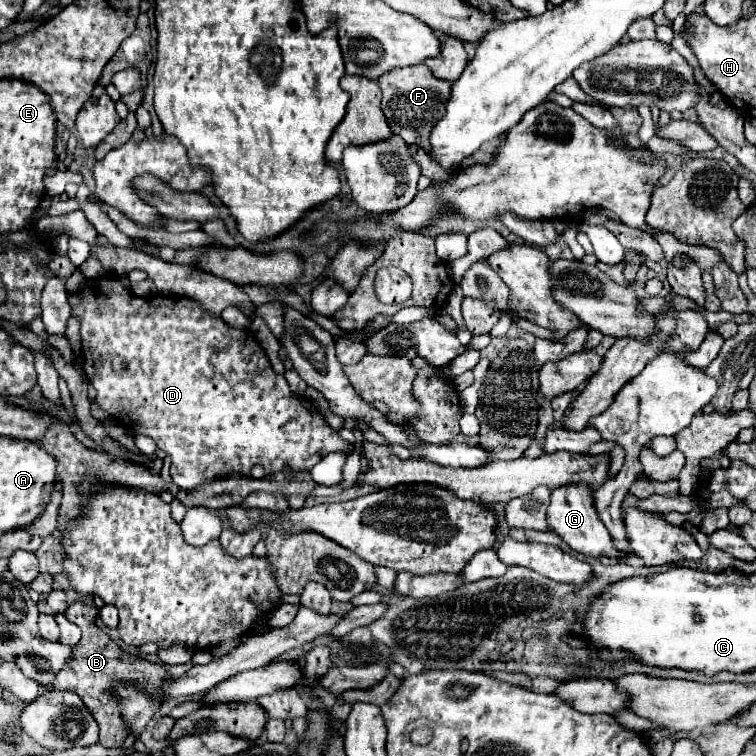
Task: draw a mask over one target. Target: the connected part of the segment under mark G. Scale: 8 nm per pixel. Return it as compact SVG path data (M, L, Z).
M571 483L561 485L553 489L551 493L551 505L549 505L549 517L547 517L551 529L575 551L579 551L585 557L609 557L613 561L621 561L623 557L613 547L613 539L607 531L607 527L601 523L595 505L593 505L593 489L589 489L585 483Z

